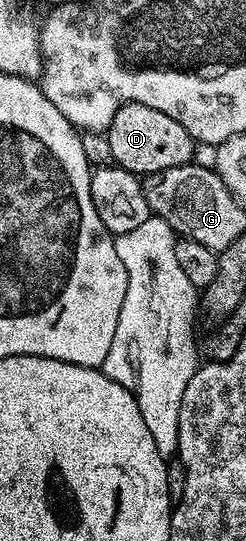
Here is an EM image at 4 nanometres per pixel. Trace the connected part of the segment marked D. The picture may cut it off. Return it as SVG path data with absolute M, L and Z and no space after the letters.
M122 105L118 113L114 113L114 121L110 121L106 134L110 141L113 164L137 177L153 175L162 169L174 169L183 163L191 163L194 159L194 141L190 133L186 133L186 129L178 125L174 117L166 117L166 113L150 109L150 105Z

